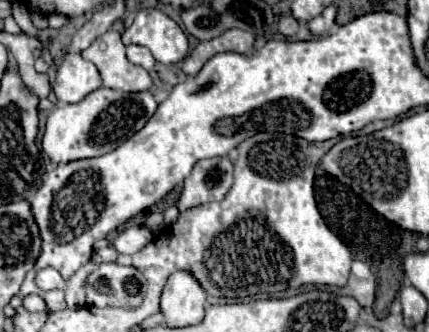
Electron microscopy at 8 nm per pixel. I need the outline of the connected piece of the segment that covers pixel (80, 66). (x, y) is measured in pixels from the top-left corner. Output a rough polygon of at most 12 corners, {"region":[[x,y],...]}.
{"region":[[65,52],[53,82],[57,100],[77,104],[101,88],[99,70]]}

